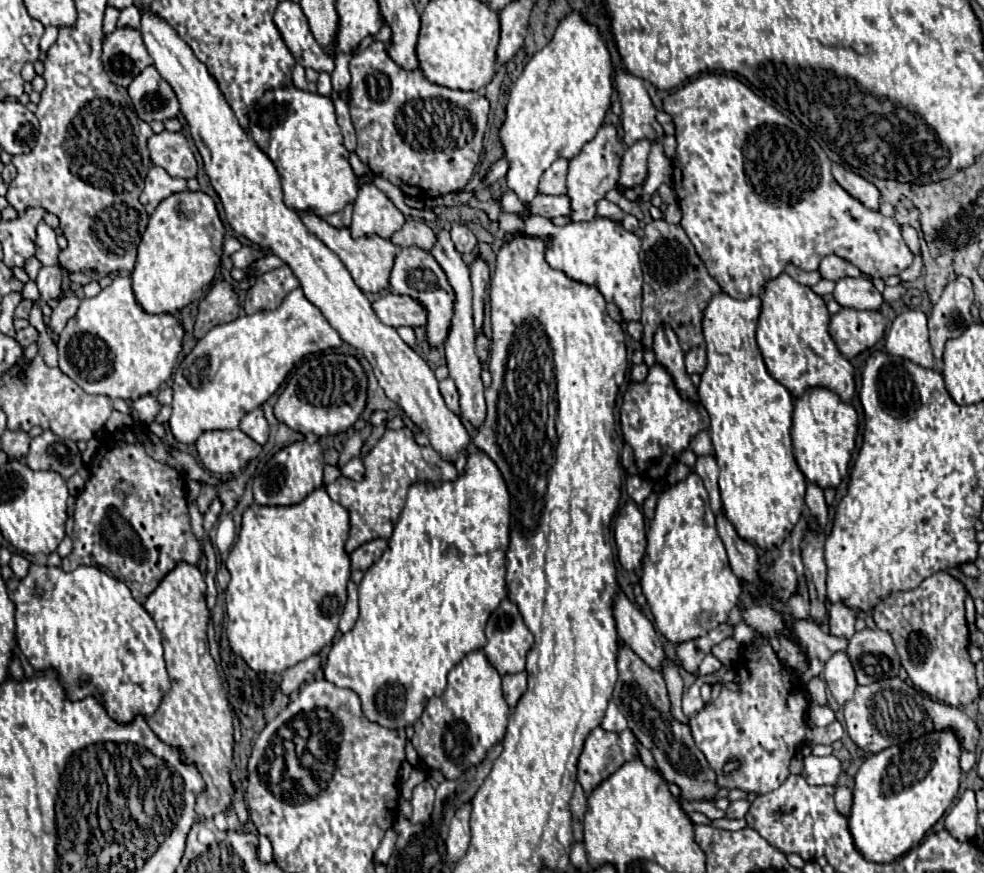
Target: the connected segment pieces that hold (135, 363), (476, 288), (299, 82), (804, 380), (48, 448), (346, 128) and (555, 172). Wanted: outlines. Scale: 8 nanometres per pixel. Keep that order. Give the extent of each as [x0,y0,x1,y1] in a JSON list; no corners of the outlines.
[[57,276,185,400],[471,258,489,332],[292,63,308,90],[757,274,855,402],[25,430,83,478],[335,98,355,152],[539,158,567,194]]

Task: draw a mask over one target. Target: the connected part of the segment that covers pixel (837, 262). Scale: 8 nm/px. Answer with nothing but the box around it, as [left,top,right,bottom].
[819,254,861,282]

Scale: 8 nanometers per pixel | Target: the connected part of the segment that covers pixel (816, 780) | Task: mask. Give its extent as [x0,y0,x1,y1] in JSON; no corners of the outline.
[803,754,843,786]

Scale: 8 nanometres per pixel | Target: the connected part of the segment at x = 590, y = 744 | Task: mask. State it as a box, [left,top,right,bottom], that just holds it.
[577,728,639,794]

